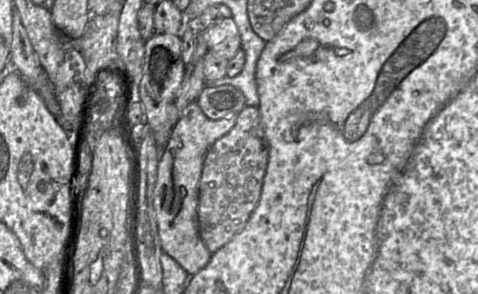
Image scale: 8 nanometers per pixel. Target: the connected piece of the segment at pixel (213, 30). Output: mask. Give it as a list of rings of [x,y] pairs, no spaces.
[[[224,18],[220,23],[202,30],[208,52],[231,60],[241,48],[239,30],[232,18]]]

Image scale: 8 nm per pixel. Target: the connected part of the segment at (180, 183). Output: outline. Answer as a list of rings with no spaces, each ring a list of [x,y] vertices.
[[[192,102],[181,113],[158,165],[153,207],[161,248],[190,276],[203,269],[212,256],[200,236],[197,212],[204,159],[210,147],[235,126],[237,118],[238,114],[232,114],[223,119],[210,120],[197,102]]]

